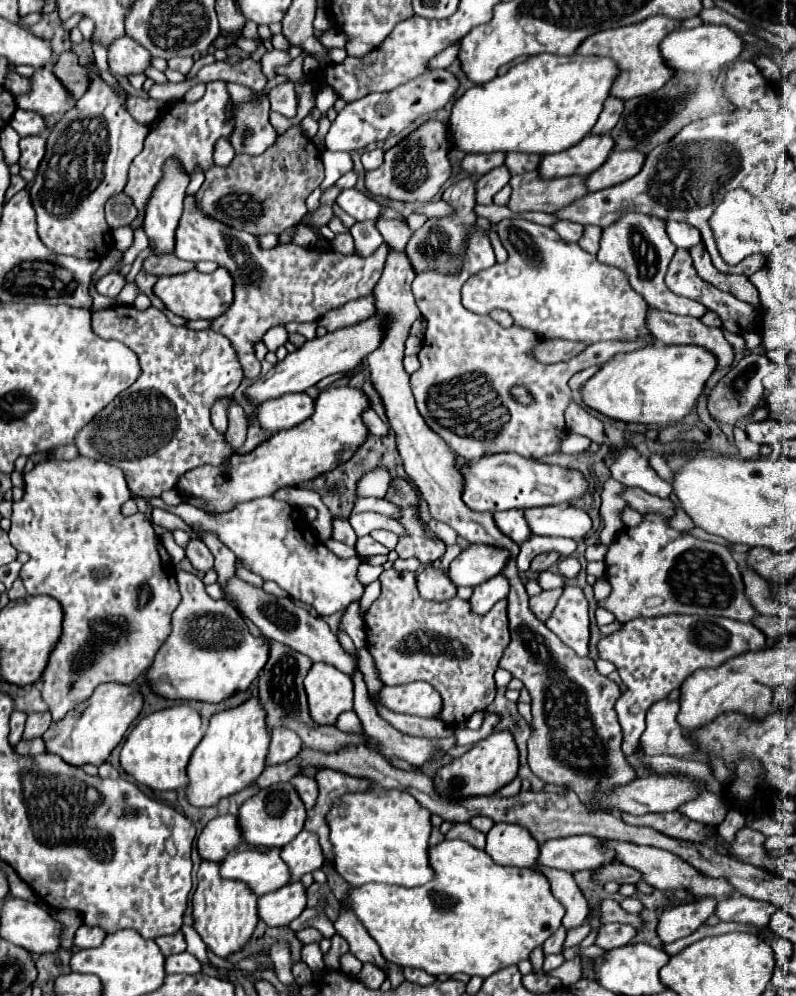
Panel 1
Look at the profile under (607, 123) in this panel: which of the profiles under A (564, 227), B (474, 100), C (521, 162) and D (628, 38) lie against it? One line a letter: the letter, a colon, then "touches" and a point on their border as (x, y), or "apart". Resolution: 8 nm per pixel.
A: apart
B: touches (599, 114)
C: apart
D: touches (617, 98)

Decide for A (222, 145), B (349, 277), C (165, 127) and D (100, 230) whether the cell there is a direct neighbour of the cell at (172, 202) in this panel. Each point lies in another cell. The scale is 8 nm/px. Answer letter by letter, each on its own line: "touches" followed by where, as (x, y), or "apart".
A: apart
B: touches (178, 222)
C: touches (158, 181)
D: apart

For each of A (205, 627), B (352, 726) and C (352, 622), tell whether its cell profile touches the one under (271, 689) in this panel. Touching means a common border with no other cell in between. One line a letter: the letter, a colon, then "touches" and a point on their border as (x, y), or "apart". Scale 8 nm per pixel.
A: touches (267, 659)
B: touches (349, 733)
C: apart

